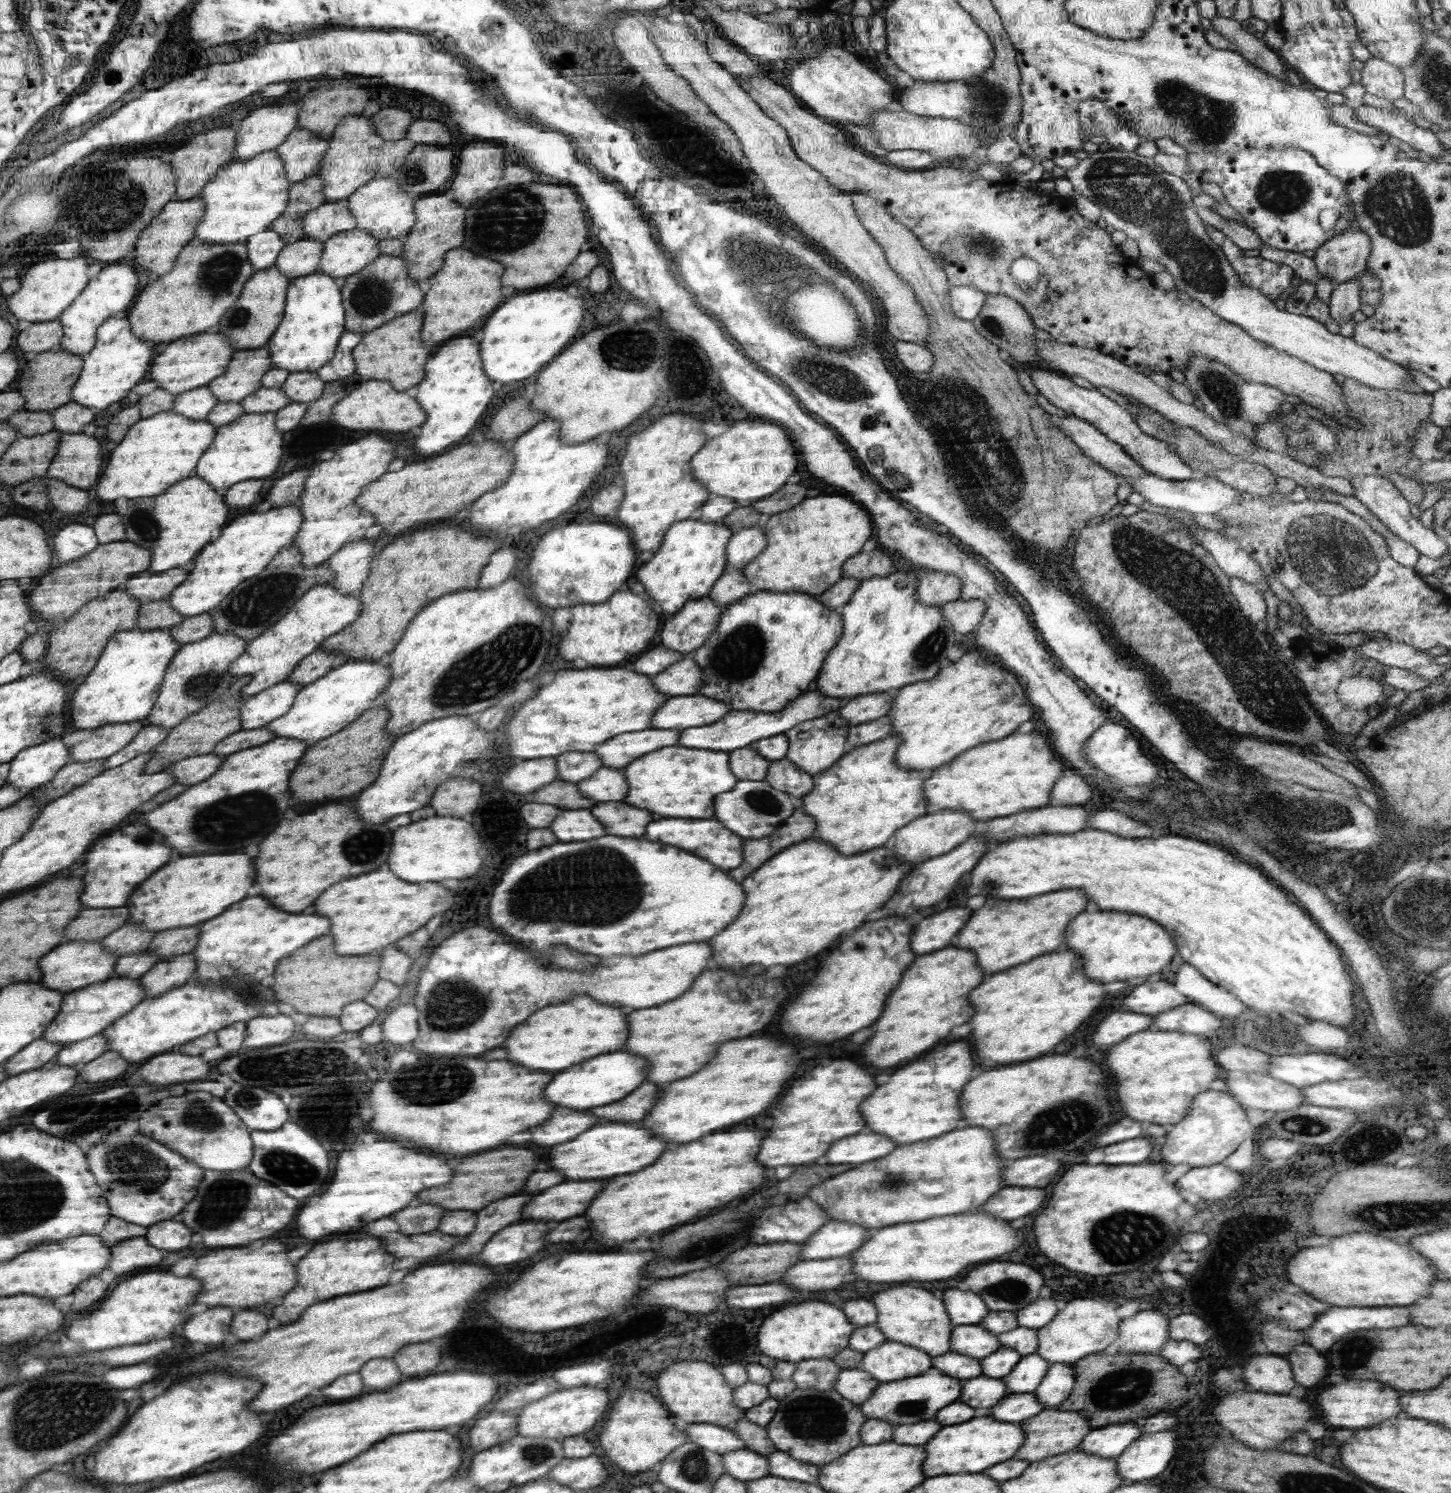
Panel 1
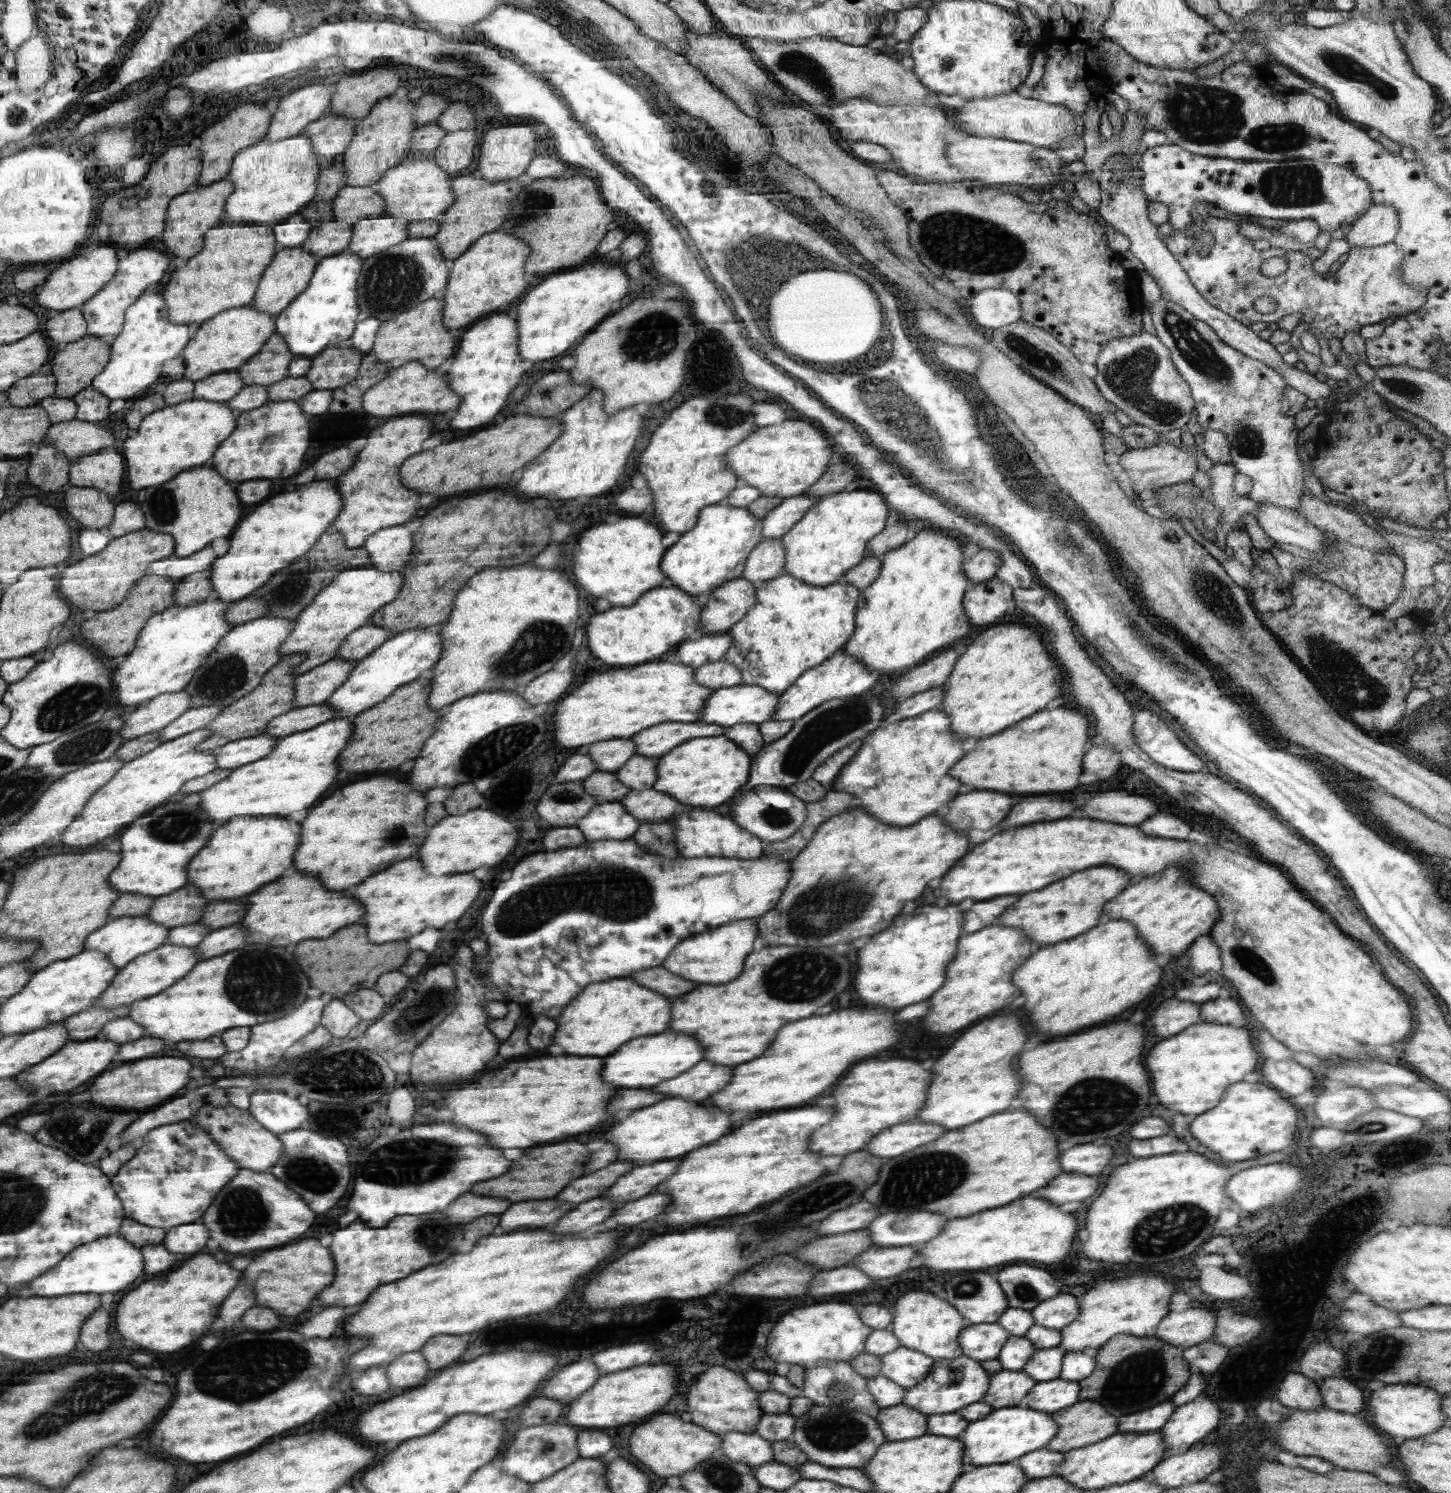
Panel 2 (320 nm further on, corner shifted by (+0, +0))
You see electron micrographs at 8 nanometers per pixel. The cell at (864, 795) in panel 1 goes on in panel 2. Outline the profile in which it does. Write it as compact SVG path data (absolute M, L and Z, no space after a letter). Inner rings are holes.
M931 710L869 732L856 756L827 788L853 794L860 800L858 807L890 826L910 826L948 806L958 794L962 784L948 772L962 754L962 739L950 732L948 713Z

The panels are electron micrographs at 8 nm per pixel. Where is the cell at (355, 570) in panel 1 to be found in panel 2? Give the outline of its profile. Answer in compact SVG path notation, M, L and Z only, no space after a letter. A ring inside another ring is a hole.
M405 525L391 526L374 533L363 547L369 551L372 567L400 573L413 554L412 538L413 532Z

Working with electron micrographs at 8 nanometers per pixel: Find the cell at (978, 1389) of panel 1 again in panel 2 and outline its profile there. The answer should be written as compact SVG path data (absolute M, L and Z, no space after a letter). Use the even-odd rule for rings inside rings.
M1002 1370L992 1376L990 1390L986 1392L984 1402L994 1408L1006 1408L1006 1406L1018 1406L1026 1394L1032 1390L1034 1378L1026 1376L1024 1372L1012 1372Z

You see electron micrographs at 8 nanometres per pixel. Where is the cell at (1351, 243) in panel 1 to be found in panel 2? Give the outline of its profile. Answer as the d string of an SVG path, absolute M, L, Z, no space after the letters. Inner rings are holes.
M1372 204L1360 219L1346 228L1344 239L1352 247L1374 248L1391 244L1398 235L1398 211Z

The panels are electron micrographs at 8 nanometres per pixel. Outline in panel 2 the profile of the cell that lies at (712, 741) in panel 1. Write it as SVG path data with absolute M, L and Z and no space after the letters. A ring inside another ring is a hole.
M844 646L821 665L802 673L794 685L786 689L784 694L778 696L780 706L777 708L776 717L770 720L796 722L800 720L799 718L804 717L806 713L809 713L810 710L817 709L818 706L824 705L827 701L858 696L864 693L865 690L876 687L880 675L878 671L867 669L858 657L848 654Z

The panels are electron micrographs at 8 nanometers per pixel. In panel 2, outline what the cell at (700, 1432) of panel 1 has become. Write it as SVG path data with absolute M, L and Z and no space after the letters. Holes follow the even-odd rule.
M725 1432L721 1434L721 1454L734 1462L748 1466L760 1466L775 1460L772 1443L758 1433Z

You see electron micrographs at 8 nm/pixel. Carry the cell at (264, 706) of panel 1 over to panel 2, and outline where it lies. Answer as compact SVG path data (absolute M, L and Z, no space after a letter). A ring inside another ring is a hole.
M333 659L297 675L297 697L294 698L294 708L316 706L329 701L349 680L355 663L346 659Z

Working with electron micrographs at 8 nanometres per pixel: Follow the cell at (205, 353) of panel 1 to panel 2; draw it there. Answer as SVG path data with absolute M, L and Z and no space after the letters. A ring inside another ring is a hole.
M254 306L238 307L234 310L225 310L218 314L218 318L209 318L210 322L204 322L194 334L194 342L189 342L184 354L186 366L186 378L191 381L199 381L214 372L237 371L256 356L264 348L264 344L276 332L276 317L270 313L262 312Z

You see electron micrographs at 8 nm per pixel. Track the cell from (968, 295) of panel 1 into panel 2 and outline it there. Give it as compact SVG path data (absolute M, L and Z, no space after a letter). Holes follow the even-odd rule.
M1006 289L980 290L968 299L974 326L986 330L1002 328L1021 320L1022 311L1018 296Z

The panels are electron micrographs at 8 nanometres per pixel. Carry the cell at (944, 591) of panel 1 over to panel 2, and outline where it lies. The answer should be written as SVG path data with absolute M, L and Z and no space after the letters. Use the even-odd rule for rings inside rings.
M976 548L971 550L963 562L965 575L970 583L979 583L997 576L1002 559L998 553L990 549Z

